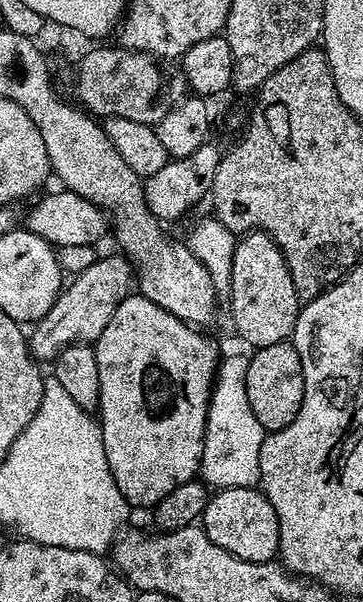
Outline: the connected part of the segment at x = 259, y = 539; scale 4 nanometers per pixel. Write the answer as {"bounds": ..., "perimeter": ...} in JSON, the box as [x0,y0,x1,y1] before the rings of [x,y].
{"bounds":[199,488,279,565],"perimeter":[[[233,488],[214,492],[199,518],[207,539],[231,555],[256,565],[272,562],[279,553],[279,519],[260,488]]]}

